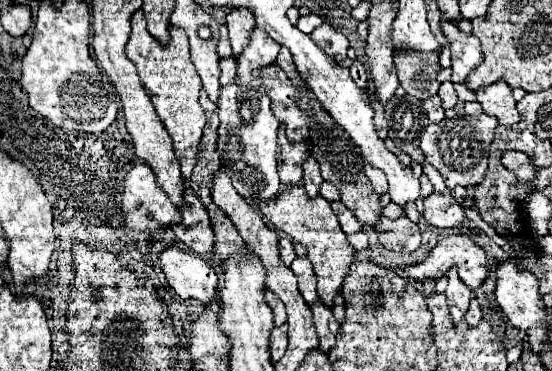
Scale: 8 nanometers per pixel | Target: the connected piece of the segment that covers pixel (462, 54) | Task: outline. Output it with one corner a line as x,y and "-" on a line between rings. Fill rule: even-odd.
452,22
442,24
444,36
452,46
452,82
466,82
472,68
480,64
482,46
472,34
460,32

